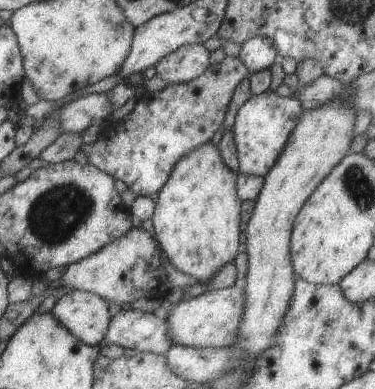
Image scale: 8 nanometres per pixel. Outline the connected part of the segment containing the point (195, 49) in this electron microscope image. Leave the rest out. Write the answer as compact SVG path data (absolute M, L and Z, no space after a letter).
M190 44L177 47L175 51L165 55L154 66L156 75L163 81L181 83L198 77L207 69L209 51L202 44Z

